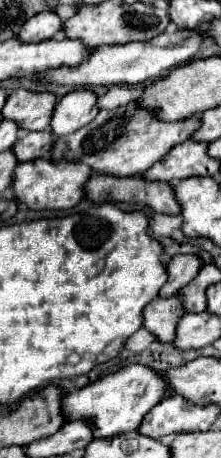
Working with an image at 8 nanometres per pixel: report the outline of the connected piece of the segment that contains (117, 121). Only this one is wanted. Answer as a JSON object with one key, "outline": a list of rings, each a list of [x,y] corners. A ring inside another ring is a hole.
{"outline":[[[135,99],[123,107],[113,111],[99,111],[99,115],[79,131],[59,137],[53,147],[53,159],[69,159],[69,161],[83,161],[93,171],[115,175],[115,177],[129,177],[145,173],[153,163],[161,161],[177,143],[189,139],[201,125],[199,113],[187,117],[185,121],[161,121],[151,113],[151,109],[141,107]]]}

